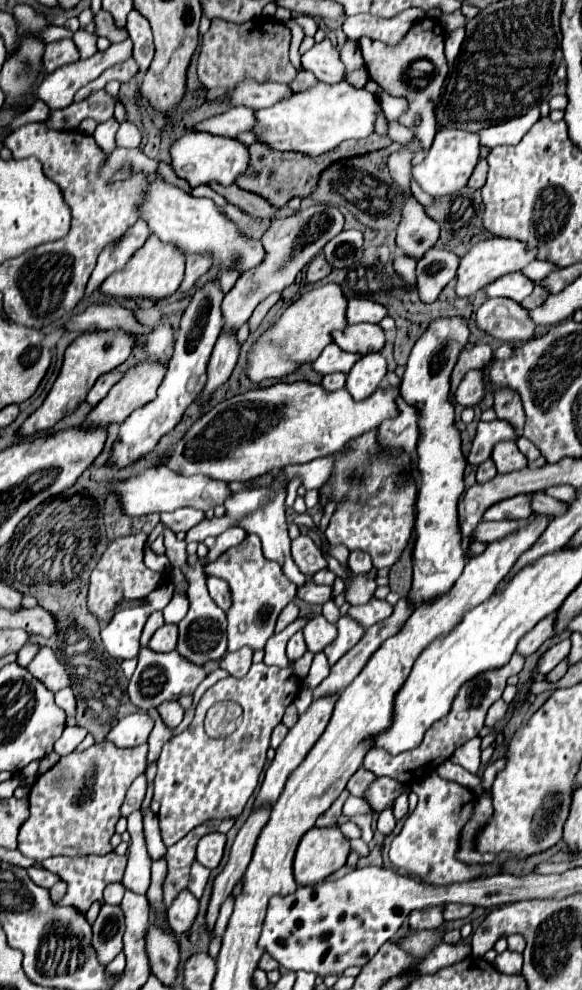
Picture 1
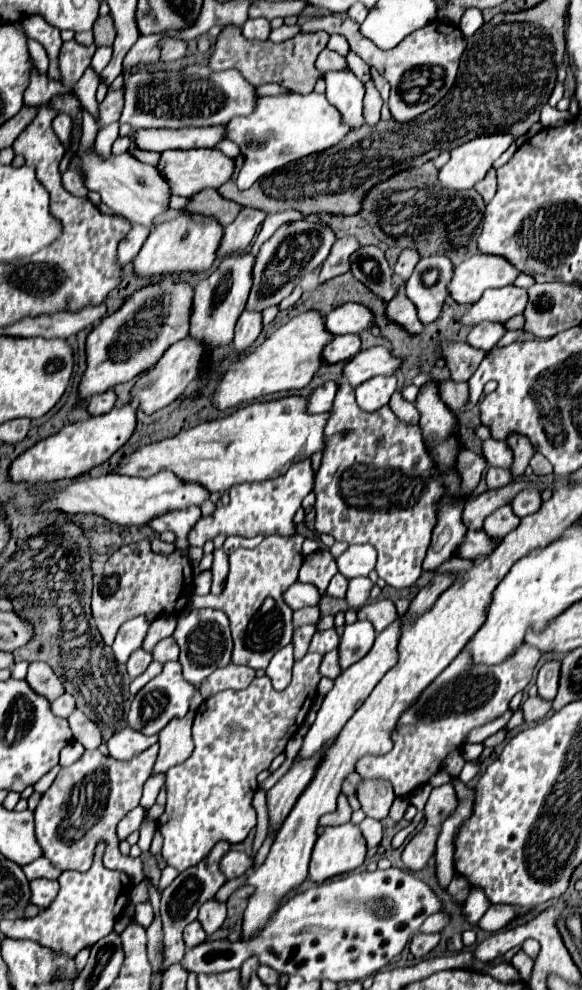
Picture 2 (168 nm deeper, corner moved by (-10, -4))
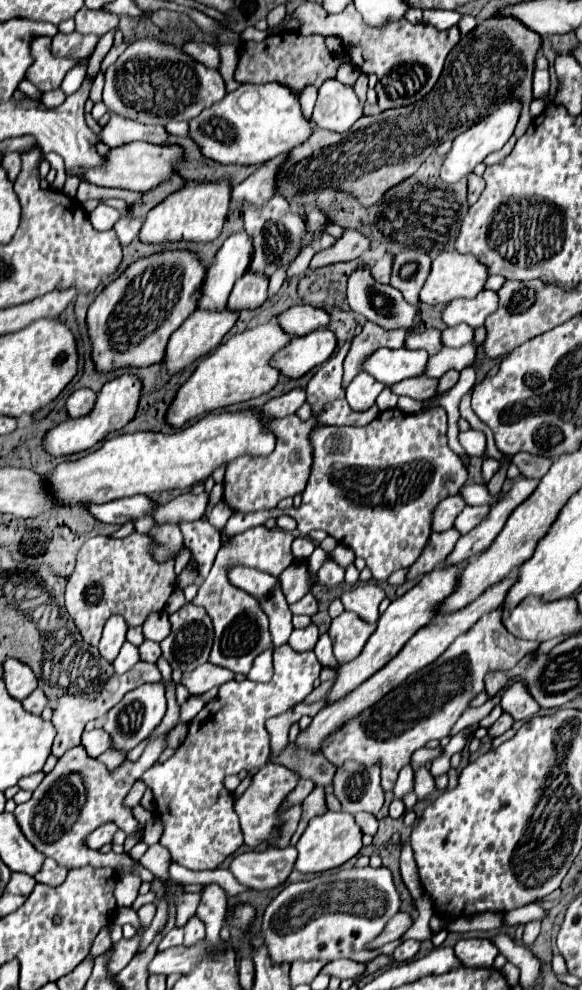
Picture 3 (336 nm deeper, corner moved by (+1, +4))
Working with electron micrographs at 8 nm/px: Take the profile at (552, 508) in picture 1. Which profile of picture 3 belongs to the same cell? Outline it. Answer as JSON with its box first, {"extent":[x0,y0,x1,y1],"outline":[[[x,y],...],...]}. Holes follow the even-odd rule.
{"extent":[459,484,505,506],"outline":[[[467,484],[465,488],[459,490],[459,494],[467,500],[467,504],[487,504],[487,506],[493,506],[495,502],[499,502],[505,496],[505,492],[489,494],[485,484]]]}

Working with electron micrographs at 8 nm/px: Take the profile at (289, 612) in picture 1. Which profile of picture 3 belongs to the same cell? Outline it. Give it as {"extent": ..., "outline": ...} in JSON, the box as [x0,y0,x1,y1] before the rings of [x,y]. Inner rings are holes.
{"extent":[289,594,317,616],"outline":[[[305,594],[299,602],[291,604],[289,606],[293,614],[307,614],[307,616],[313,616],[317,612],[317,600],[313,598],[313,594]]]}

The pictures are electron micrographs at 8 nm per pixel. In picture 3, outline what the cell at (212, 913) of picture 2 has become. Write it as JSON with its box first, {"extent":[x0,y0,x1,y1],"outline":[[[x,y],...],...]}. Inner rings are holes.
{"extent":[185,918,205,946],"outline":[[[189,918],[189,922],[185,924],[185,946],[191,946],[195,944],[197,940],[205,938],[205,928],[203,928],[203,922],[199,918]]]}

